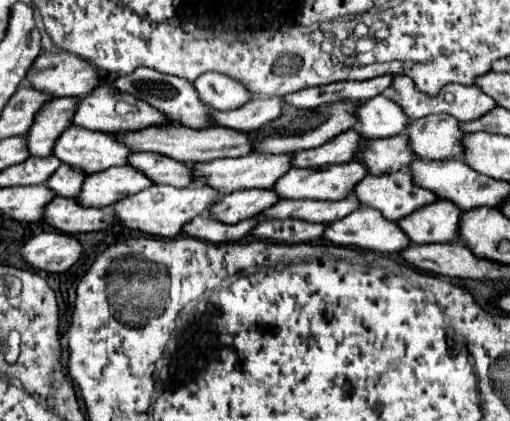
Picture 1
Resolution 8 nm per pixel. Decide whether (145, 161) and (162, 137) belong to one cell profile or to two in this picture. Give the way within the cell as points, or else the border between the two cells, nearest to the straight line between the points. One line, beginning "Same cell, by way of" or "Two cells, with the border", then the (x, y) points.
Two cells, with the border (133, 152), (155, 152), (158, 154), (163, 154), (164, 156), (171, 156), (176, 160), (180, 160), (180, 162), (187, 162), (193, 164)

